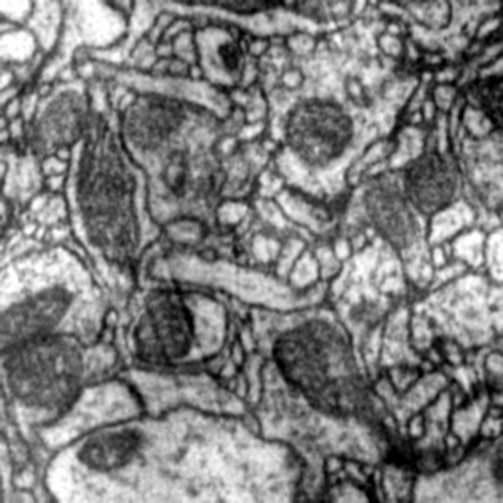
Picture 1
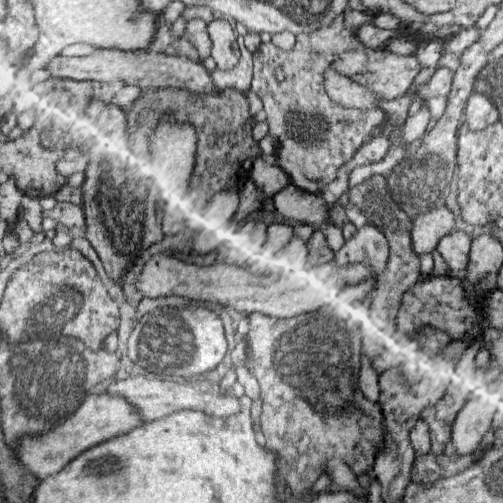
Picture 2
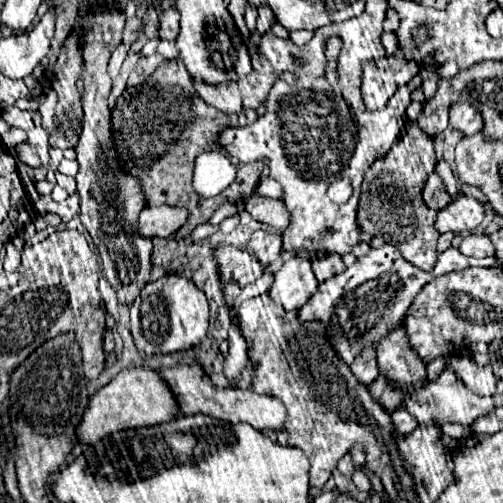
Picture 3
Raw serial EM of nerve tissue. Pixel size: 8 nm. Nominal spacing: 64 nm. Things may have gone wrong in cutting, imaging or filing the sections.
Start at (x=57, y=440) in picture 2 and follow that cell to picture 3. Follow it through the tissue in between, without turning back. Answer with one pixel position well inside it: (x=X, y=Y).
(x=138, y=398)

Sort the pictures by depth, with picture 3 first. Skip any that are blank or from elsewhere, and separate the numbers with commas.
3, 1, 2

